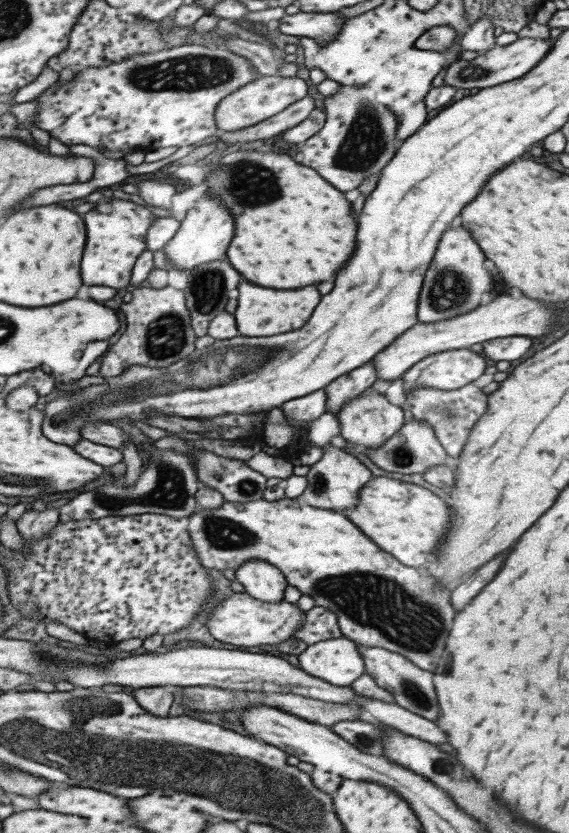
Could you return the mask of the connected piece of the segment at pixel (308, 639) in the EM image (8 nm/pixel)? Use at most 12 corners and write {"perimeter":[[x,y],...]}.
{"perimeter":[[315,605],[304,611],[296,641],[341,637],[336,616]]}

